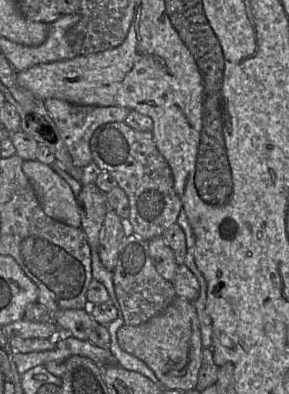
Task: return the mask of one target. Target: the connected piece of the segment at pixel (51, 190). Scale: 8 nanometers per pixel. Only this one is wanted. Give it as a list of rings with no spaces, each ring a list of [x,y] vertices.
[[[37,160],[23,161],[22,170],[30,181],[44,212],[54,220],[81,227],[76,197],[69,184],[52,168]]]

